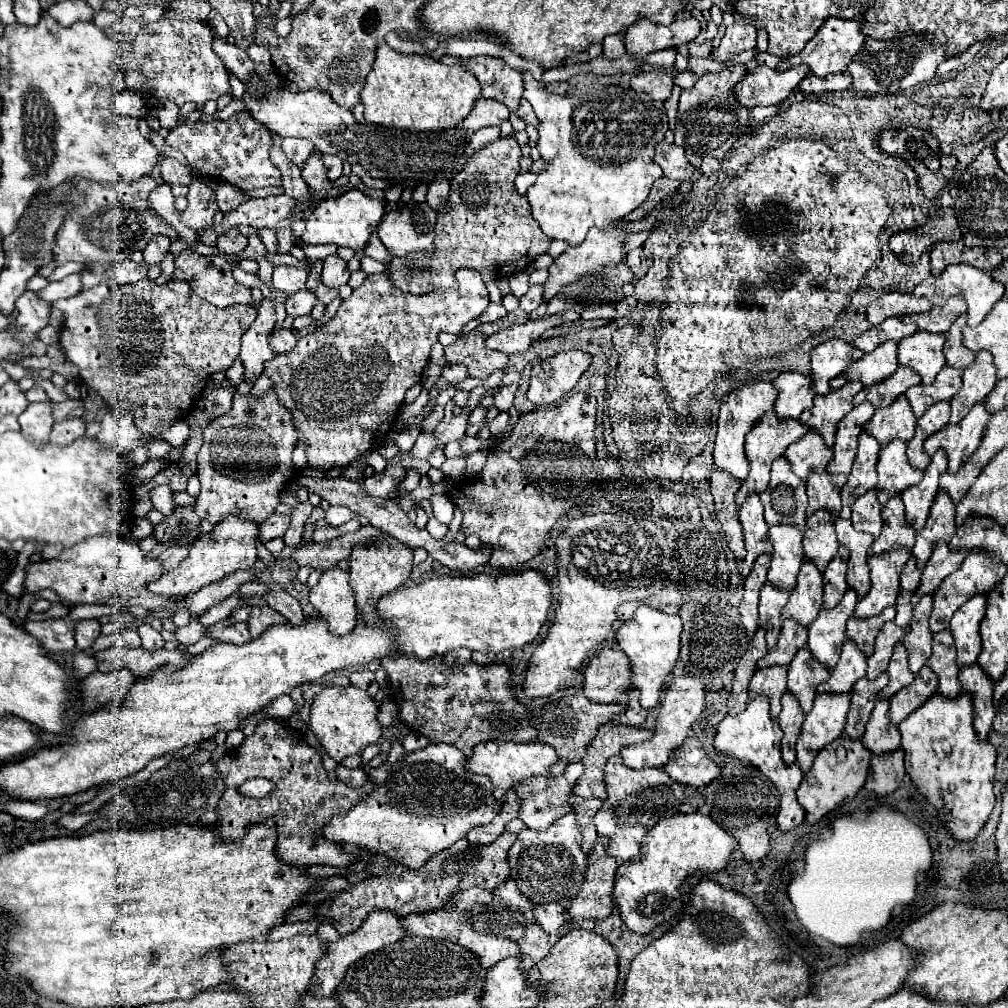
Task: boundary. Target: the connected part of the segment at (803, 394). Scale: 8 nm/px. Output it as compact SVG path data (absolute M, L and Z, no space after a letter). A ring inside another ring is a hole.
M784 372L772 384L778 390L778 398L774 402L778 420L798 420L798 416L812 406L814 392L810 392L810 376Z

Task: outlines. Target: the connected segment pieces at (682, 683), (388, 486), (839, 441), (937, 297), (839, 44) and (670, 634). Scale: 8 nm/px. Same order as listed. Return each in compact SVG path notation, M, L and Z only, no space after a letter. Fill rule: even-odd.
M684 676L684 678L674 678L660 702L660 712L656 718L656 728L650 740L642 742L642 744L630 744L626 748L622 748L620 756L622 756L622 764L626 764L628 768L662 768L666 764L666 760L670 760L670 756L678 750L678 746L682 744L682 740L688 736L688 730L692 726L692 722L700 716L700 712L704 710L706 702L704 702L704 682L696 676Z
M382 472L364 478L363 485L364 492L366 492L368 496L380 496L380 498L386 498L386 496L390 496L390 492L394 492L394 490L400 486L400 482L390 482L388 472Z
M860 404L848 412L848 416L842 418L836 432L836 444L834 444L834 458L828 464L830 474L850 474L852 460L856 456L856 444L858 436L864 430L864 424L874 416L876 408L870 408L870 404Z
M958 264L958 266L950 266L946 268L946 272L942 272L942 276L930 276L926 278L922 284L918 284L912 292L916 298L928 298L932 306L942 308L946 304L946 300L950 296L964 296L964 300L968 302L968 314L966 314L966 324L968 326L978 326L986 314L992 310L992 306L1002 298L1004 294L1004 286L1000 282L996 282L990 274L978 272L976 268L970 268L966 264Z
M842 18L826 20L826 24L816 32L816 36L806 44L806 52L802 48L798 54L786 56L776 66L776 70L788 70L788 68L806 64L810 68L810 72L818 78L826 78L828 74L836 74L836 72L844 72L846 64L850 64L850 60L856 56L856 52L862 50L866 36L862 36L860 26L862 26L862 22L858 22L858 20L842 20Z
M640 606L630 620L624 620L616 628L616 634L614 634L616 642L630 660L632 686L636 690L640 690L640 704L646 710L654 708L658 704L662 684L664 684L666 676L670 674L674 662L678 660L680 632L682 632L680 616L668 616L668 614L654 610L650 606Z

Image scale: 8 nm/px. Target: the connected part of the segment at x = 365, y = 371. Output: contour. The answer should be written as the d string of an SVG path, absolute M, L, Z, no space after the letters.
M466 270L456 272L456 278L456 290L436 290L414 296L394 288L384 274L372 274L350 298L342 300L338 314L330 322L306 334L292 352L278 354L266 364L264 374L272 380L272 388L282 406L290 410L294 428L306 440L306 468L324 472L342 468L382 444L402 408L406 390L420 382L420 374L424 374L438 332L460 332L466 322L478 318L490 304L480 274Z

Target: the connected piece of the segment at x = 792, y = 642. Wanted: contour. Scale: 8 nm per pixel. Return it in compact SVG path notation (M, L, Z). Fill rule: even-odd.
M784 620L776 648L770 650L762 660L758 660L758 668L768 668L768 666L788 668L796 652L806 646L806 636L808 636L806 628L798 628L798 624L790 624L790 620Z

